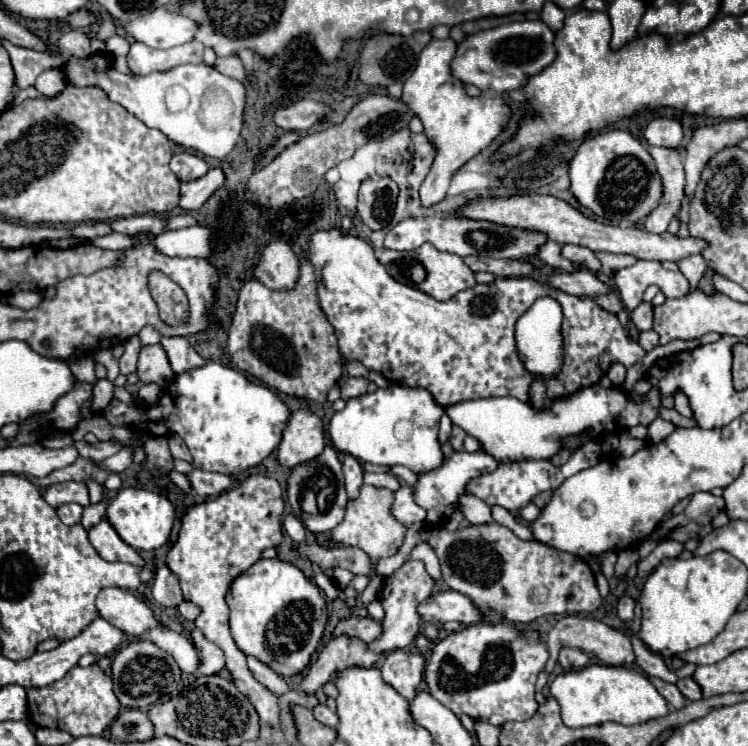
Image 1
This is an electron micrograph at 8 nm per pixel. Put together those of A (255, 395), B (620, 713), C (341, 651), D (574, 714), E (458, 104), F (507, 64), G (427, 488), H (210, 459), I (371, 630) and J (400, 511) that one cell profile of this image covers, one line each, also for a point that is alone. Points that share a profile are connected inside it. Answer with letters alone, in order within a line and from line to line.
A H
B D
C
E
F
G
I
J

